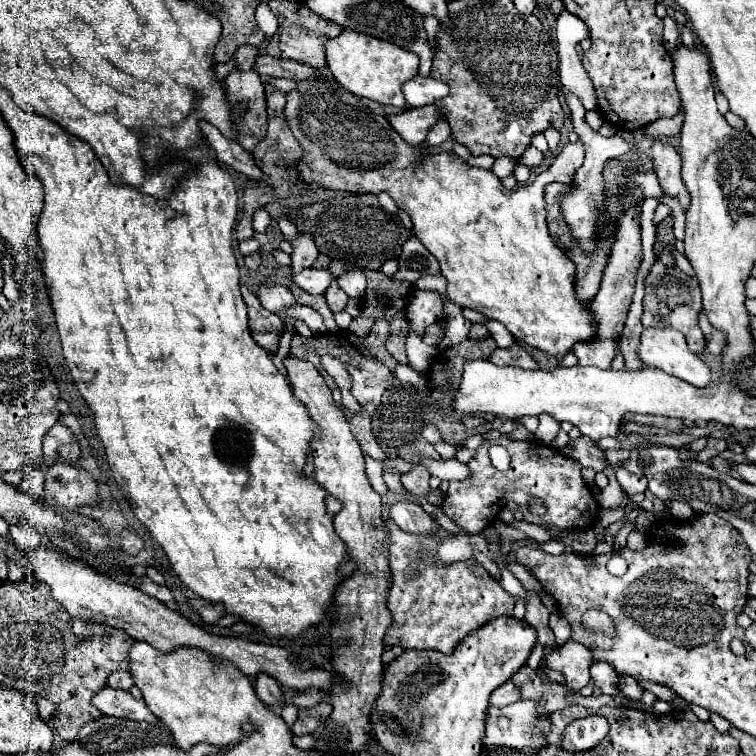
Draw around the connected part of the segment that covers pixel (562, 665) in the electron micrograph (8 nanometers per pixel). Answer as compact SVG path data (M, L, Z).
M567 641L563 647L555 649L547 657L545 665L549 669L561 671L563 677L565 677L565 685L573 691L579 691L581 687L585 687L591 681L591 675L589 675L591 653L581 643Z

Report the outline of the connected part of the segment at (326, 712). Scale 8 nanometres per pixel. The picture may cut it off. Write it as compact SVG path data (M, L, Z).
M321 701L319 705L315 707L301 707L299 709L299 719L295 721L295 725L291 727L291 731L295 735L307 735L307 733L313 733L327 717L331 715L331 703L329 701Z

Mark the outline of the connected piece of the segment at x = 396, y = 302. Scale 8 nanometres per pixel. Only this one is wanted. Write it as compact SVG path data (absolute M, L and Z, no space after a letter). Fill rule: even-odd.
M365 270L364 273L367 278L367 288L365 295L363 295L363 303L365 303L365 305L361 305L361 315L351 321L349 331L357 333L357 335L367 335L367 333L371 331L373 319L387 319L387 321L391 323L391 331L389 331L389 339L387 339L387 351L389 351L399 363L405 363L405 361L407 361L407 357L405 357L405 345L403 345L405 329L407 329L407 323L405 323L405 301L407 301L407 295L413 291L413 285L409 285L409 283L399 283L399 281L395 281L393 277L385 275L381 270Z

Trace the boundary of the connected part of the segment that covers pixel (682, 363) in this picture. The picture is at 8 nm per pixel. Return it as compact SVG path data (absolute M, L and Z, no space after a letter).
M643 329L637 355L641 363L659 367L695 387L709 385L709 367L699 359L699 355L689 351L683 333L677 333L675 329Z

